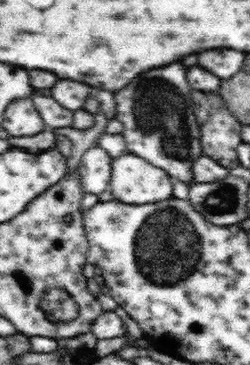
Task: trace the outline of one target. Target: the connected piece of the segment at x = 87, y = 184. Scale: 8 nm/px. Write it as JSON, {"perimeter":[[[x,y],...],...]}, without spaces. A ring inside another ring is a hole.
{"perimeter":[[[99,145],[87,149],[79,165],[80,179],[84,194],[93,193],[99,195],[110,187],[110,178],[113,159],[107,151]]]}

